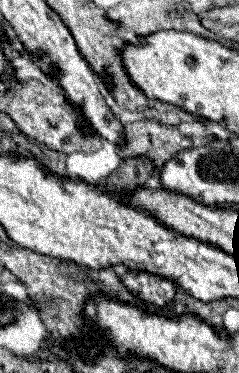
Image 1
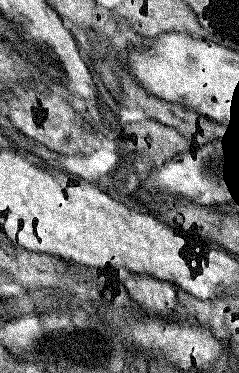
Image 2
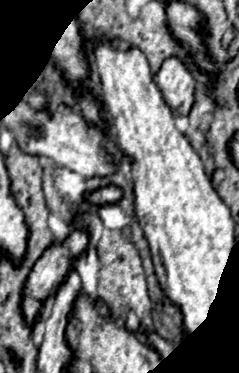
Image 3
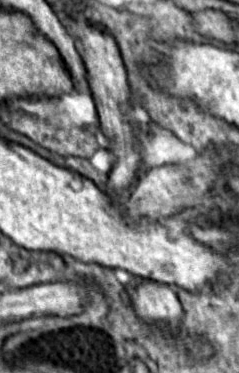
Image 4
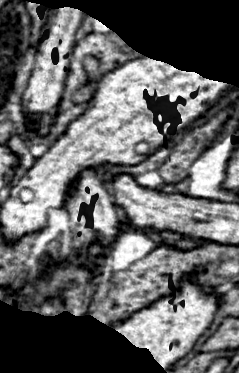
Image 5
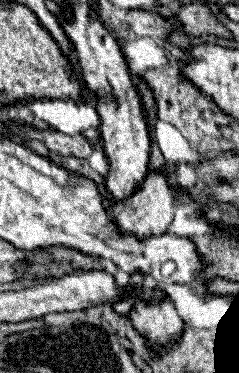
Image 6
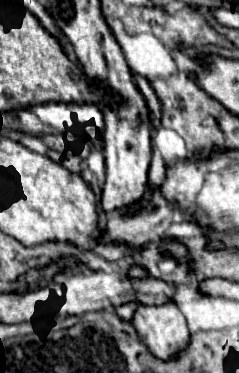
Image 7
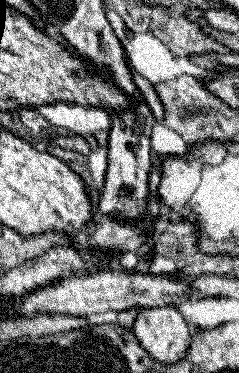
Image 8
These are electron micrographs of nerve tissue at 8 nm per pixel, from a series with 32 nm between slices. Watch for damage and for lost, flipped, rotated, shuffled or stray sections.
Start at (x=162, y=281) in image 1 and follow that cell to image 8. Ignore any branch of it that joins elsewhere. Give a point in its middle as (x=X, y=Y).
(x=164, y=332)

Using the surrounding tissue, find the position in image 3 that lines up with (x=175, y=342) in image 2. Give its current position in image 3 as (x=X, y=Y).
(x=193, y=39)

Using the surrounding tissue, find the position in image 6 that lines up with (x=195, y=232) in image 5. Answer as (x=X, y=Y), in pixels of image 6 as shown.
(x=127, y=96)

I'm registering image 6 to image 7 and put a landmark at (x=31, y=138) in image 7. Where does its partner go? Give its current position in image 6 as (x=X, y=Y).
(x=28, y=136)

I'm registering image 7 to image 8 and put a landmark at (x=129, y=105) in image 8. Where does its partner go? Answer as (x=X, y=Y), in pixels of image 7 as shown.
(x=129, y=104)

